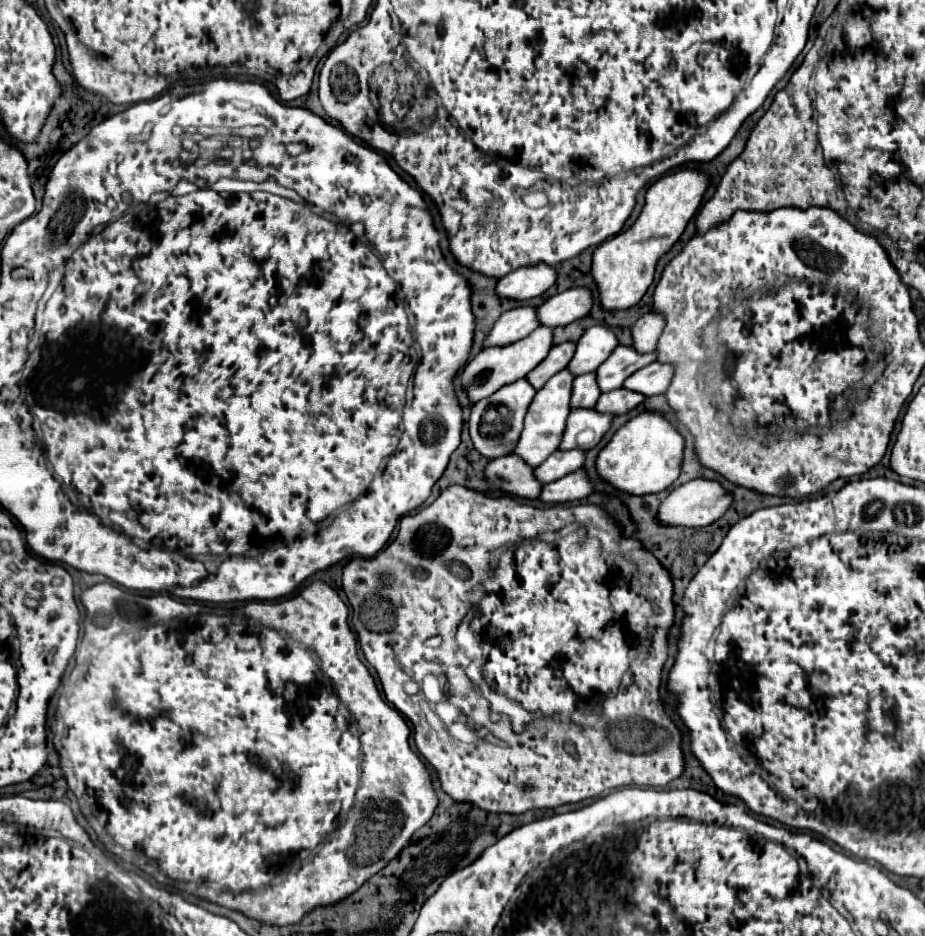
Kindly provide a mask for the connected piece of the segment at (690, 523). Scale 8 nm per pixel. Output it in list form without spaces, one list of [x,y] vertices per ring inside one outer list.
[[[692,479],[680,487],[676,487],[660,505],[658,519],[664,525],[684,525],[684,527],[704,527],[710,525],[712,521],[720,519],[730,503],[734,503],[734,497],[722,487],[722,483],[714,479]]]

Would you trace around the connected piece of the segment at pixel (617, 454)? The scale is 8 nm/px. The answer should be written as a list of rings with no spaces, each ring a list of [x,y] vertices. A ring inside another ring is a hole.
[[[648,409],[622,425],[596,459],[598,475],[616,489],[630,495],[648,495],[668,489],[680,475],[684,459],[684,437],[662,411]]]

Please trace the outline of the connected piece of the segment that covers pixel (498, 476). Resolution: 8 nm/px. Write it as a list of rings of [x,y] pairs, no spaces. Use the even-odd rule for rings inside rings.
[[[514,453],[492,459],[486,467],[486,477],[492,481],[494,487],[510,495],[536,499],[542,491],[542,483],[534,479],[534,467],[522,463],[522,459],[516,457]]]

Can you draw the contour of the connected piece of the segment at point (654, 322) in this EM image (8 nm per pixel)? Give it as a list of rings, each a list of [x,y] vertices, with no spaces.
[[[648,311],[646,315],[642,315],[632,327],[634,347],[638,351],[654,351],[656,343],[658,343],[658,335],[662,335],[664,323],[666,323],[666,319],[662,319],[662,315],[658,315],[654,311]]]

